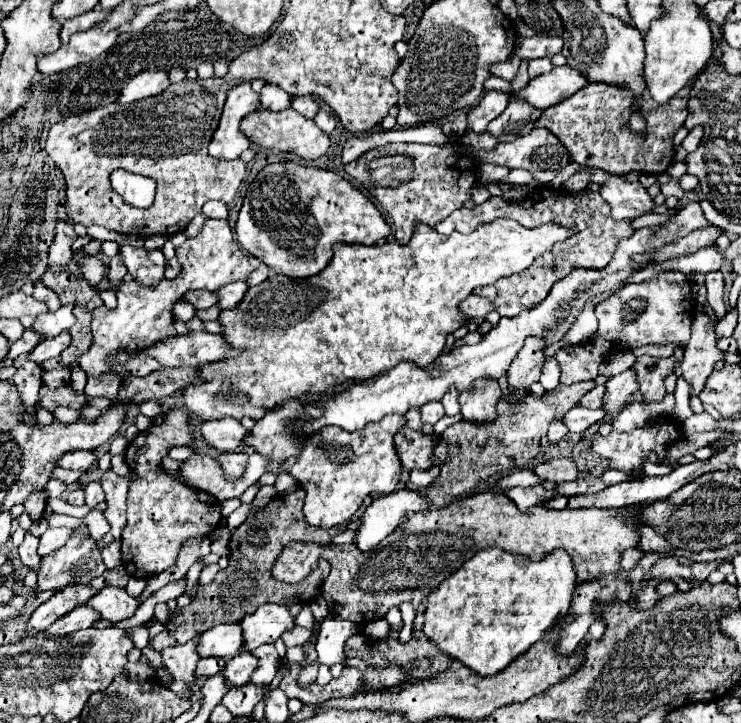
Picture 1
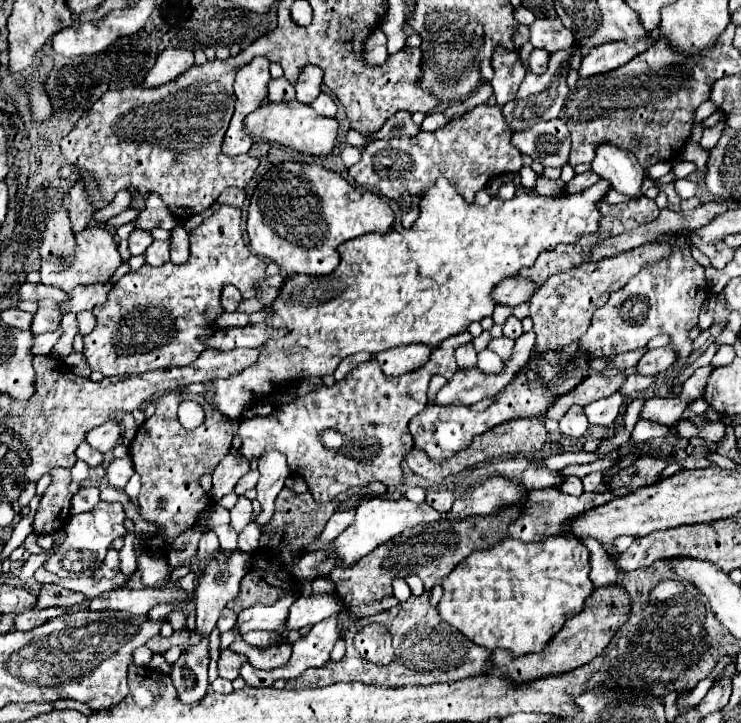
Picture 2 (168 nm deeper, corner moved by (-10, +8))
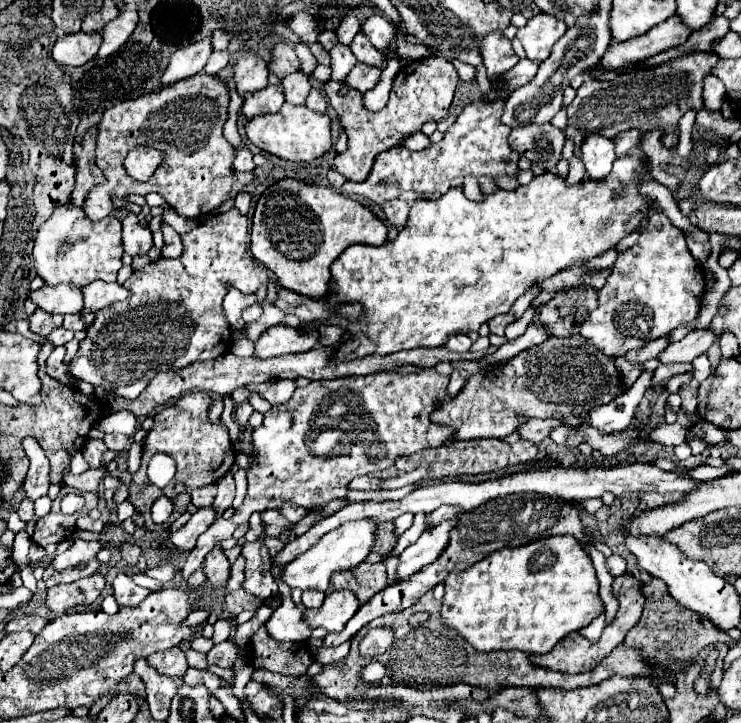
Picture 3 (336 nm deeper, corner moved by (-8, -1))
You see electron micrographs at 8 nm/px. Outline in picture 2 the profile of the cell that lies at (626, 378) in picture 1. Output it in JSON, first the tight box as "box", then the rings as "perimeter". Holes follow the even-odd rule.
{"box":[636,345,676,377],"perimeter":[[[670,345],[660,347],[660,349],[648,349],[646,355],[638,361],[636,373],[638,375],[646,375],[646,377],[660,375],[668,367],[672,367],[674,361],[676,361],[676,353],[674,353],[674,349]]]}

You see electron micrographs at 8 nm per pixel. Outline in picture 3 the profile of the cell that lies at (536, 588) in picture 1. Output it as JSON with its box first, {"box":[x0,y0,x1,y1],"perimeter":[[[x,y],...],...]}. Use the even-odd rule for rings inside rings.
{"box":[442,536,604,652],"perimeter":[[[548,536],[518,548],[500,548],[472,568],[452,572],[442,598],[442,618],[480,652],[550,652],[564,636],[604,612],[590,556],[574,536]]]}

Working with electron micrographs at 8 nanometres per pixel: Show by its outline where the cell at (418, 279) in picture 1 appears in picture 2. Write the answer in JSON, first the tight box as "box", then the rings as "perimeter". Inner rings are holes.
{"box":[212,177,610,419],"perimeter":[[[440,177],[428,191],[422,193],[420,217],[412,229],[404,229],[400,233],[390,231],[386,235],[368,233],[342,243],[338,247],[340,265],[330,275],[286,275],[278,297],[262,311],[266,313],[264,321],[268,325],[290,325],[290,331],[276,341],[270,339],[264,345],[264,355],[260,355],[252,367],[212,383],[212,401],[216,409],[226,417],[240,419],[248,405],[268,397],[276,385],[334,375],[344,357],[360,351],[378,355],[410,343],[438,347],[444,339],[466,331],[470,323],[492,315],[496,303],[492,303],[490,291],[496,283],[512,277],[522,265],[532,265],[542,251],[548,251],[558,243],[576,243],[582,235],[598,231],[600,211],[596,203],[602,201],[608,189],[610,183],[600,179],[596,185],[576,195],[540,197],[516,191],[510,201],[492,199],[486,207],[478,207],[474,203],[464,203],[458,191]],[[294,309],[302,309],[302,317],[298,317],[298,311]],[[292,347],[300,347],[302,351],[286,353]]]}

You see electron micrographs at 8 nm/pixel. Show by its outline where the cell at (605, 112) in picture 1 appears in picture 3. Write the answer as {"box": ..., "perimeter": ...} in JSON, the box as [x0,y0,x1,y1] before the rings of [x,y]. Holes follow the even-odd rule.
{"box":[564,52,720,148],"perimeter":[[[696,52],[674,60],[674,64],[664,64],[662,68],[618,76],[614,84],[602,84],[588,78],[578,88],[574,102],[568,106],[568,126],[564,134],[572,138],[576,146],[580,146],[588,134],[614,138],[618,132],[628,128],[640,128],[642,132],[650,128],[662,128],[662,142],[666,142],[672,148],[676,144],[680,116],[684,116],[684,112],[690,108],[700,110],[704,106],[702,80],[706,74],[710,74],[718,60],[720,58],[712,52]]]}

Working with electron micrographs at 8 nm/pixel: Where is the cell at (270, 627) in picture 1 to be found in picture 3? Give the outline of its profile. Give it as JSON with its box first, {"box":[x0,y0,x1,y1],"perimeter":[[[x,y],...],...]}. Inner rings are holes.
{"box":[304,590,362,632],"perimeter":[[[334,590],[326,596],[324,604],[316,610],[306,610],[304,618],[310,628],[326,628],[328,632],[340,632],[346,622],[358,612],[362,602],[350,590]]]}

